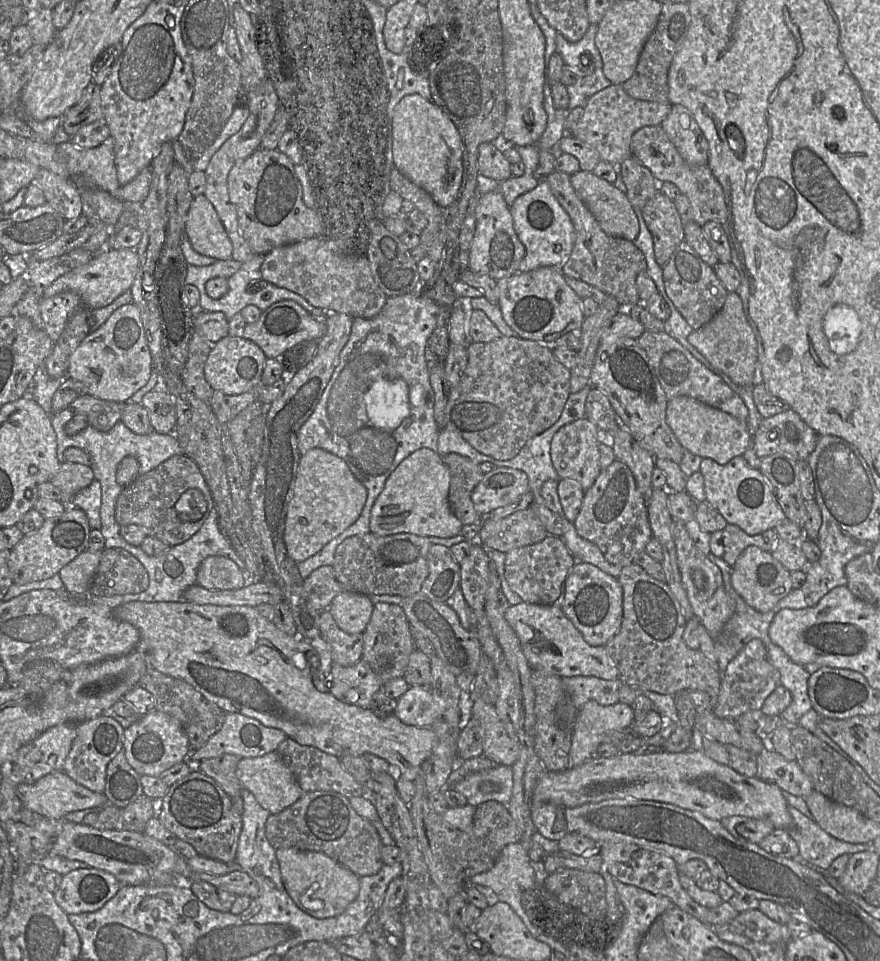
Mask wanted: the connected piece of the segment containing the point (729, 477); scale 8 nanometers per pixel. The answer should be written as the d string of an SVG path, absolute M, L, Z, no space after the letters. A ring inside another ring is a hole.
M741 455L724 465L703 458L699 471L704 479L705 501L716 509L728 524L738 526L746 534L756 535L774 529L786 518L768 481L759 469L750 468Z

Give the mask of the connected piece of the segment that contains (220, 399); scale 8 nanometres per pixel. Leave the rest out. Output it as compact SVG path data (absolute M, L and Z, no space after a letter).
M259 385L240 395L226 395L213 391L209 405L220 424L227 424L253 402L259 400L261 391L268 386Z

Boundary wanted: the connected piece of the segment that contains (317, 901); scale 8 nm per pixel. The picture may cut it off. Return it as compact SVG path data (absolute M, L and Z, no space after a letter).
M278 848L275 854L286 892L296 906L308 915L317 919L337 916L357 898L360 877L329 856L296 848Z

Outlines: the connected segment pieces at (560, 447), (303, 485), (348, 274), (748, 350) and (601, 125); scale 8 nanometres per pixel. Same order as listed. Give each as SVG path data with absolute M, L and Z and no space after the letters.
M587 417L562 426L552 438L550 451L553 466L559 477L578 481L584 490L590 488L602 470L600 465L600 443L598 426Z
M313 448L302 455L293 496L288 506L284 542L288 555L301 563L357 521L367 499L367 489L340 457Z
M321 236L272 249L264 255L261 275L262 280L302 296L312 306L326 313L340 312L352 318L375 317L388 298L375 282L365 255L344 252L333 240Z
M729 292L721 310L704 326L693 330L687 340L711 365L725 373L735 384L753 386L758 356L757 341L744 314L742 300L736 292Z
M622 85L608 86L591 96L583 108L583 114L572 130L571 136L585 142L597 151L602 161L618 166L633 156L633 134L646 126L660 126L668 115L671 103L650 102L630 97Z

